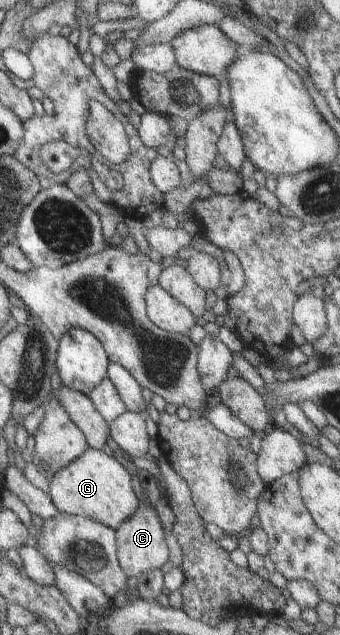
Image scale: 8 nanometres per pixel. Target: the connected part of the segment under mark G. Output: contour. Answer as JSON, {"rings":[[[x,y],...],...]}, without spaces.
{"rings":[[[87,447],[75,460],[53,473],[46,493],[57,512],[85,517],[115,530],[138,505],[129,480],[130,475],[113,456]]]}

